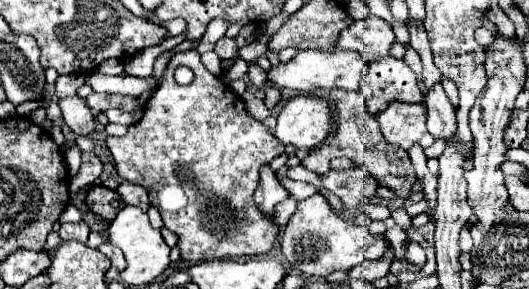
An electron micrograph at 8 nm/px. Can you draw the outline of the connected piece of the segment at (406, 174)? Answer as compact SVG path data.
M334 88L330 90L328 94L328 100L332 102L334 106L334 112L336 112L336 130L332 134L334 140L326 140L320 150L312 152L302 160L302 166L316 172L316 174L326 174L330 170L330 160L336 158L336 156L346 156L350 158L354 164L358 166L366 166L366 170L382 184L382 186L388 186L392 188L400 198L408 198L410 196L410 190L414 186L414 180L416 180L416 174L414 174L414 168L410 164L410 158L408 158L408 152L402 150L402 148L396 148L396 146L388 146L384 140L382 140L382 134L380 134L380 128L378 128L378 122L374 116L372 116L367 109L364 98L358 91L340 90L340 88Z

